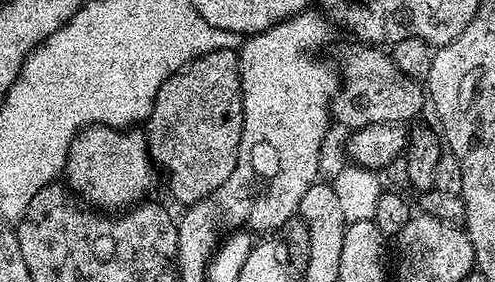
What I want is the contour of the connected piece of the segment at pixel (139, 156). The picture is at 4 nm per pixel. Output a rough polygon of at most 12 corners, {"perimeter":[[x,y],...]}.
{"perimeter":[[87,126],[63,178],[82,203],[124,212],[153,186],[140,129]]}

